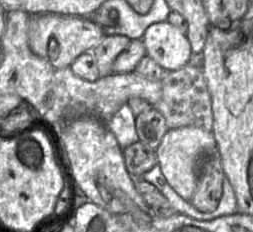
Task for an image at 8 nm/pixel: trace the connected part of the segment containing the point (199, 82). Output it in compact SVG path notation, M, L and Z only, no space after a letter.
M188 62L178 70L164 72L161 81L162 97L153 107L165 117L168 130L194 126L212 131L214 122L212 99L202 68L193 66Z

